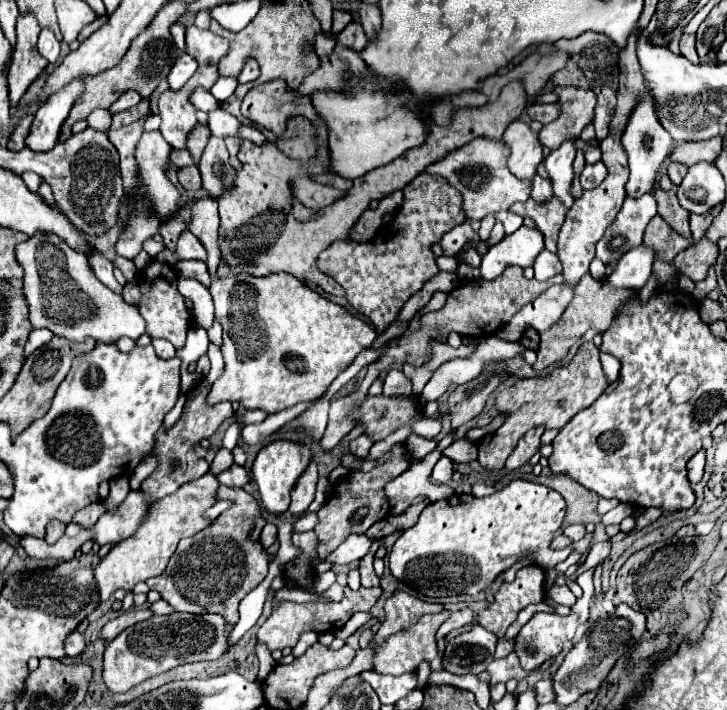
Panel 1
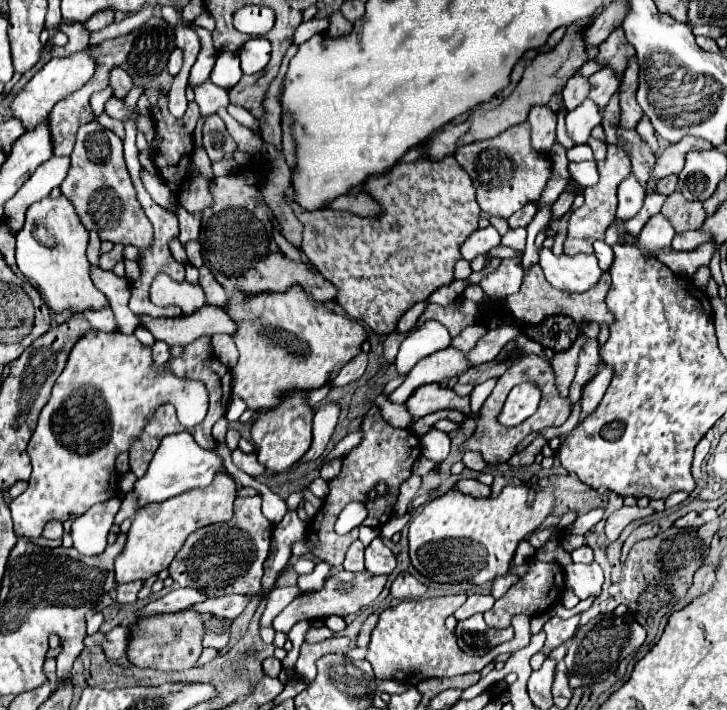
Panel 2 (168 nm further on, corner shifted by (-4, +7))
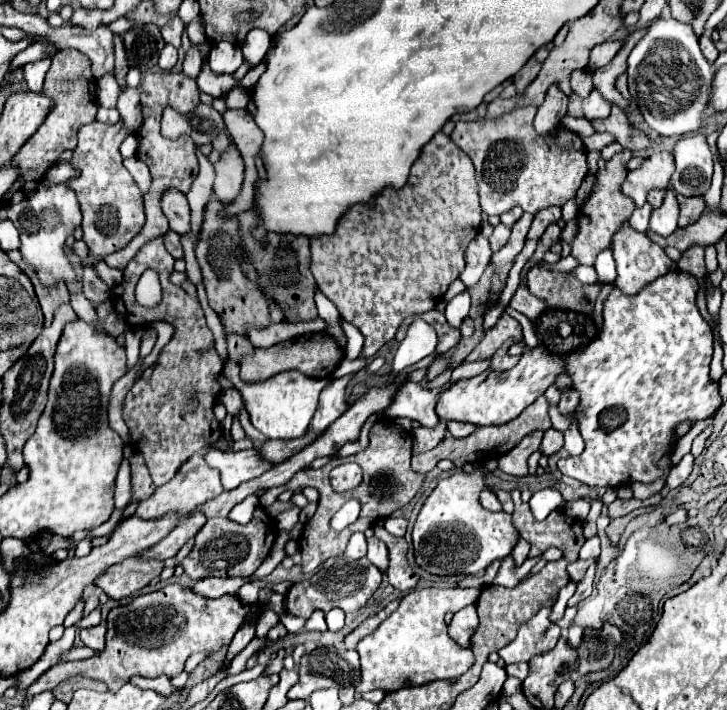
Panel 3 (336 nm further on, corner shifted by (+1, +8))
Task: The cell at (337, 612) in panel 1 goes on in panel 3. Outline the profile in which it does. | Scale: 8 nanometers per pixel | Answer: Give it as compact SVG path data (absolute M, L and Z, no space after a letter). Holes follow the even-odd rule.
M366 557L358 559L358 561L350 561L350 563L340 561L334 567L322 569L322 571L314 573L310 579L292 585L290 591L286 593L286 599L284 599L286 613L308 619L316 609L320 609L324 613L334 607L338 607L342 611L356 611L366 605L366 601L378 589L380 581L382 581L382 573Z

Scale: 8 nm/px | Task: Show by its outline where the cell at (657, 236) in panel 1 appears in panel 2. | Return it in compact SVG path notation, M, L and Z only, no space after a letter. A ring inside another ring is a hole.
M679 190L665 200L661 212L671 220L677 234L683 234L687 230L699 230L707 218L703 204L697 200L695 202L685 200Z

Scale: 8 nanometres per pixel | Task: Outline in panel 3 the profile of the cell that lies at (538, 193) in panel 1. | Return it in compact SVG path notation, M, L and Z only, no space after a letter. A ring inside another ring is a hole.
M520 279L520 285L518 285L518 289L516 289L516 293L514 293L512 301L510 301L510 307L516 309L516 311L520 311L522 315L526 315L526 317L530 317L530 319L538 317L538 315L544 311L544 303L530 295L524 279Z

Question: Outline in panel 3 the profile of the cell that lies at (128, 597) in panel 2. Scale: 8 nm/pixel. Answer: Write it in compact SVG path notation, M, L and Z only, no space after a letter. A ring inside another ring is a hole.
M128 557L122 563L110 567L96 585L112 599L124 599L146 587L154 577L160 575L162 561L142 561L138 557Z

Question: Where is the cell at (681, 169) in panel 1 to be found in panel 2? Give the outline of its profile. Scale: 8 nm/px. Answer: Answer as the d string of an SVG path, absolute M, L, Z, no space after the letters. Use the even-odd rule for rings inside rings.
M667 176L667 178L659 180L657 182L657 188L655 188L655 192L657 194L663 194L663 196L673 194L675 190L677 190L677 176Z

